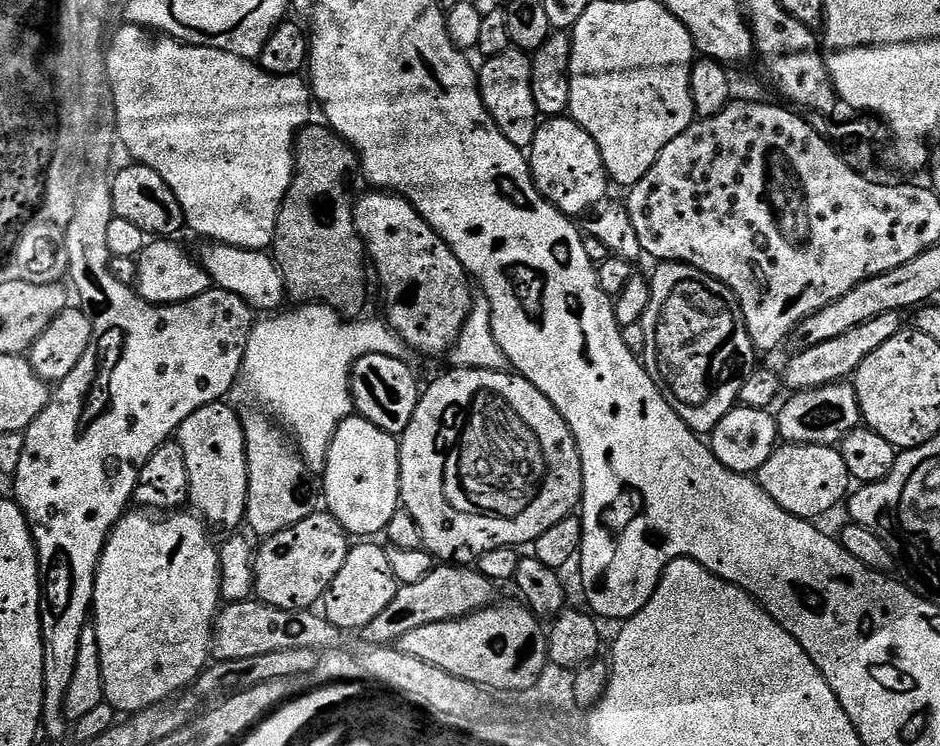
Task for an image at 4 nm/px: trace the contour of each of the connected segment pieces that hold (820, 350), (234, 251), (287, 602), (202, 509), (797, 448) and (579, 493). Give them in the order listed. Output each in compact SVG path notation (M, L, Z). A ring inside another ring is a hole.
M899 312L878 314L878 318L870 318L854 326L854 330L846 330L846 334L838 334L838 338L830 338L830 342L799 349L792 354L796 356L789 358L788 365L785 366L784 372L782 371L783 387L789 393L805 392L808 388L847 381L858 370L858 366L862 366L865 358L874 354L878 346L882 346L882 342L890 342L894 334L901 332L900 319L902 316Z
M208 242L204 245L205 248L198 252L198 259L215 287L230 294L238 294L238 298L245 300L249 308L260 314L272 314L285 307L284 275L280 273L275 259L267 251L240 249L217 242Z
M316 510L311 516L302 518L302 522L267 537L261 544L264 545L255 549L252 561L255 599L278 610L312 610L323 601L330 582L334 582L338 570L342 570L342 562L346 562L346 554L350 547L350 536L327 511Z
M217 402L194 410L186 422L182 422L178 433L178 443L186 460L188 475L188 499L191 507L202 517L205 525L213 533L232 534L239 524L243 525L248 510L248 456L244 453L244 426L241 417L236 417L228 402Z
M785 443L777 447L766 458L758 473L758 482L782 510L804 520L815 521L816 516L824 516L836 503L849 495L850 477L846 462L842 462L839 447L810 446L809 444Z
M453 367L451 371L438 377L429 388L425 387L421 391L414 418L410 418L410 426L406 426L406 430L399 437L400 503L403 511L408 512L410 518L414 518L414 522L418 524L418 530L422 534L423 551L445 565L468 566L490 550L516 548L521 546L520 544L531 545L542 533L550 530L550 526L558 526L558 522L573 515L584 495L584 479L578 446L570 426L562 418L560 411L552 405L550 398L546 398L546 394L542 394L542 390L538 390L525 376L513 374L508 370L495 372Z

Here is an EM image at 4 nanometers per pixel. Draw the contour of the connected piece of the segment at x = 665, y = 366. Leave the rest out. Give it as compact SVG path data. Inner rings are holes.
M664 262L657 268L660 269L650 276L648 305L642 321L646 334L642 363L674 414L678 414L693 432L711 434L728 411L737 407L744 380L753 371L758 353L752 347L752 339L744 325L740 303L725 284L688 264Z

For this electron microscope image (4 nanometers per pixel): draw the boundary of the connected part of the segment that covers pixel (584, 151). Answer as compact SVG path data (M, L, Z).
M548 118L537 127L530 149L530 167L536 189L569 218L583 217L605 203L610 181L602 154L594 138L571 118Z

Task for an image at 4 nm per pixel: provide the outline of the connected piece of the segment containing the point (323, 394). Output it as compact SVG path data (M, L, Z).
M306 304L296 306L293 312L287 312L272 314L253 323L248 344L244 347L242 376L245 381L248 379L248 388L252 391L253 398L261 404L257 405L269 417L274 418L275 423L286 429L305 465L313 473L320 474L327 462L327 451L330 450L337 426L354 412L350 387L353 366L358 358L391 349L393 337L384 336L386 324L383 319L356 318L349 322L327 304Z

